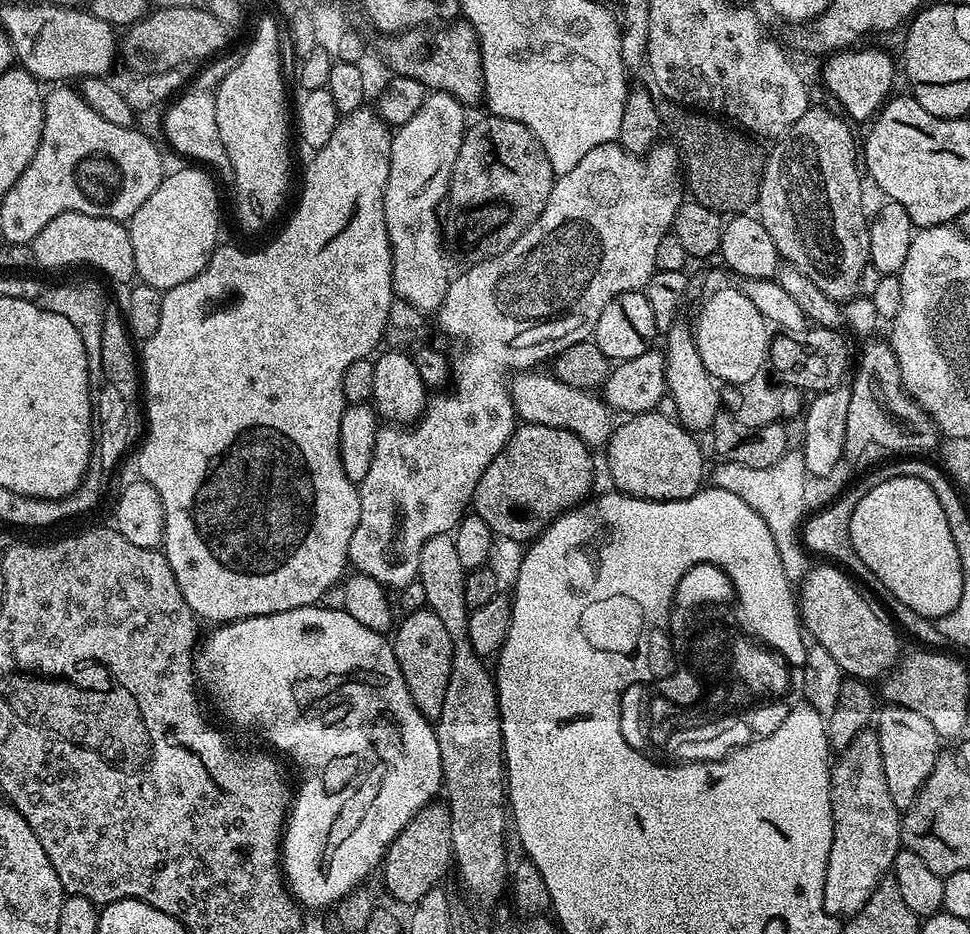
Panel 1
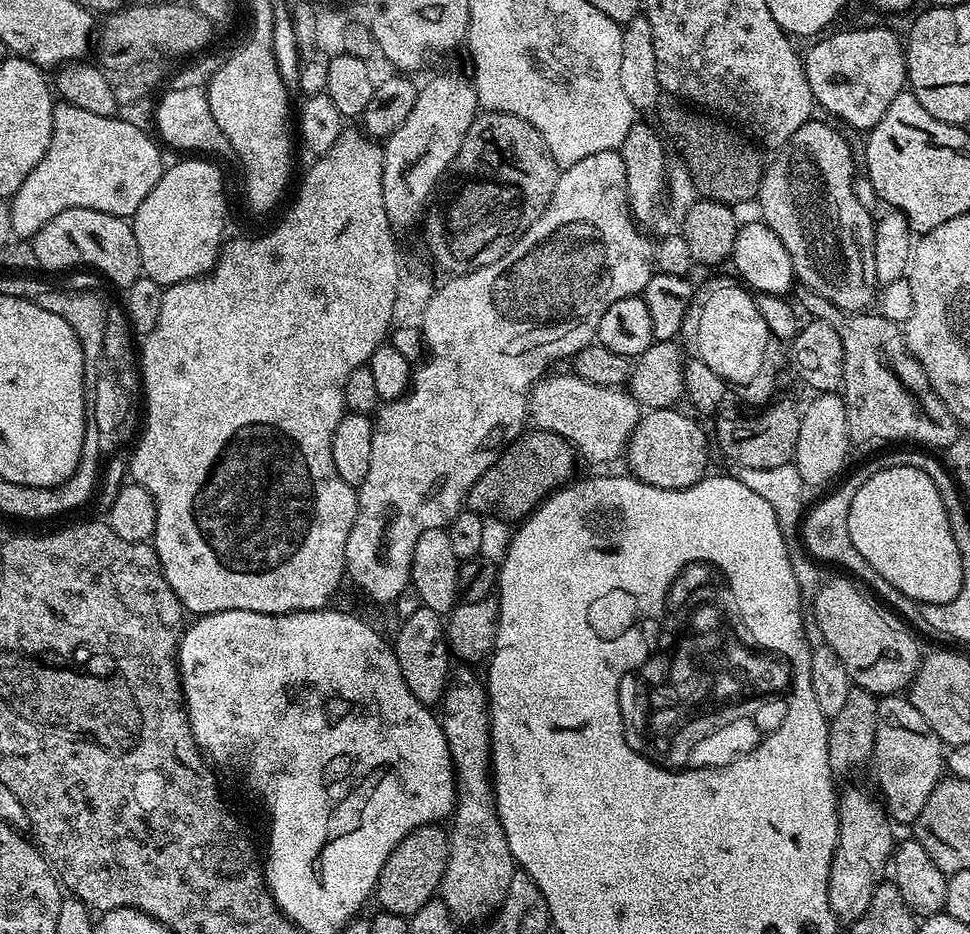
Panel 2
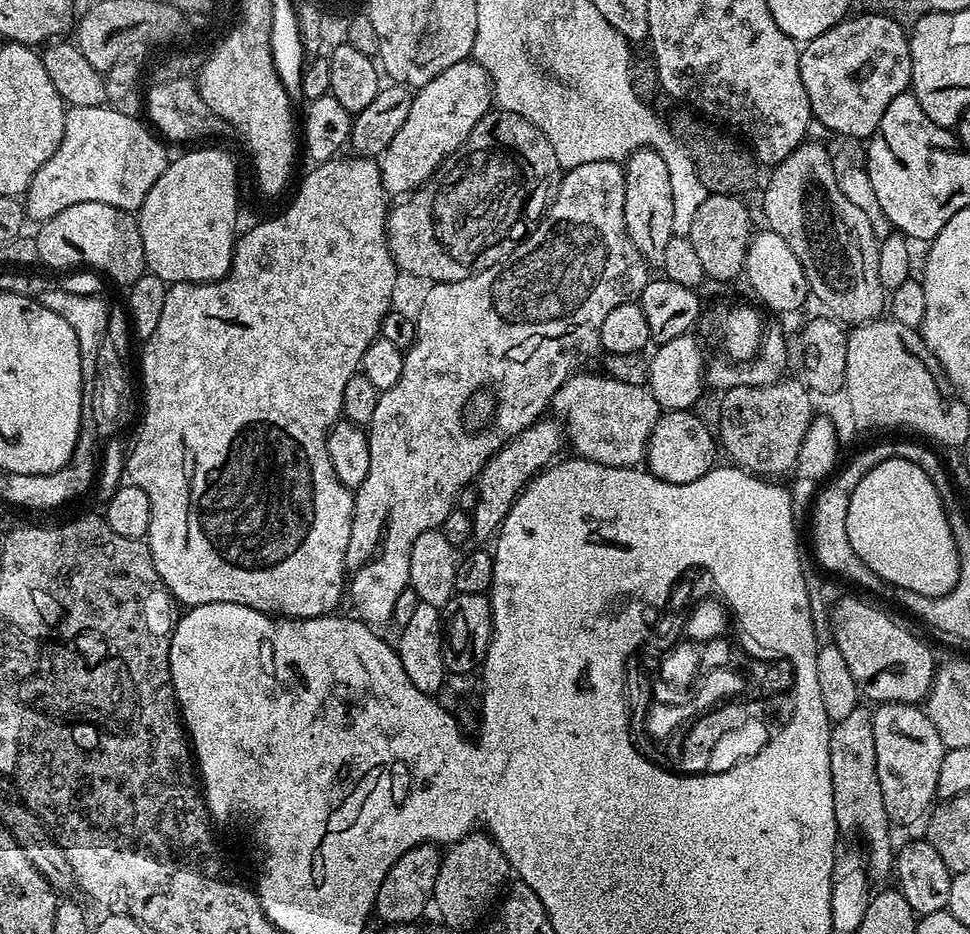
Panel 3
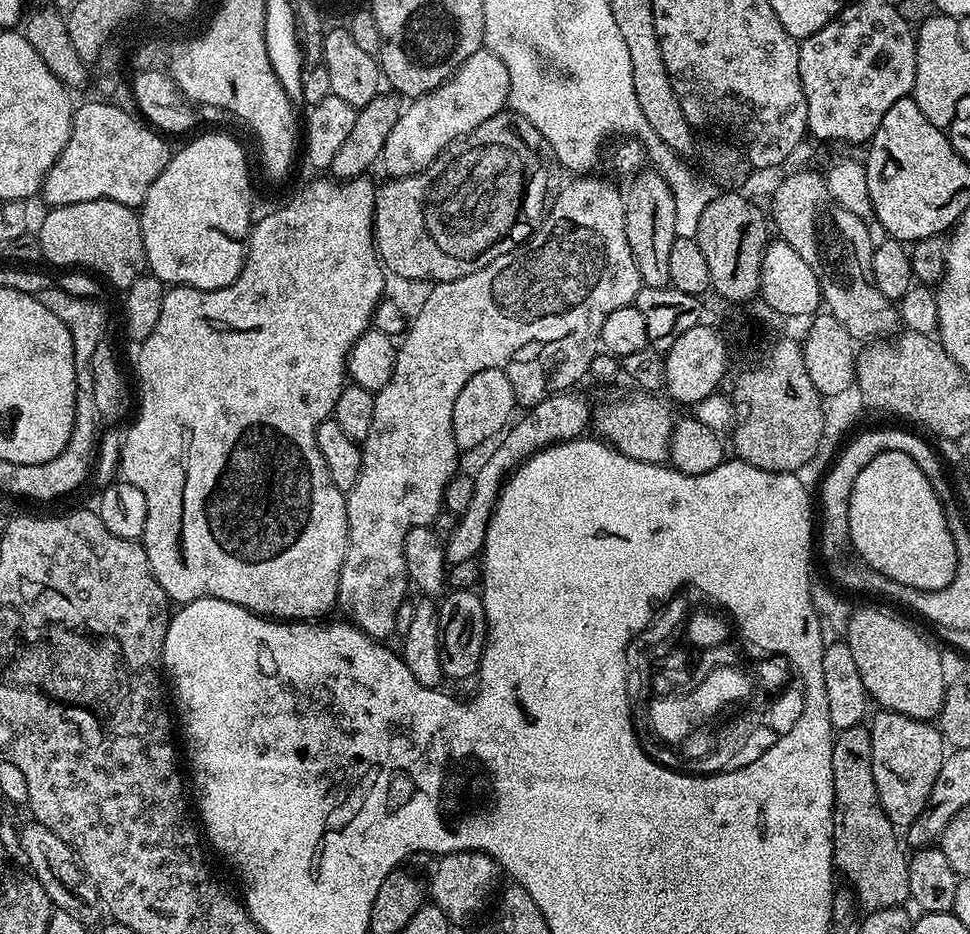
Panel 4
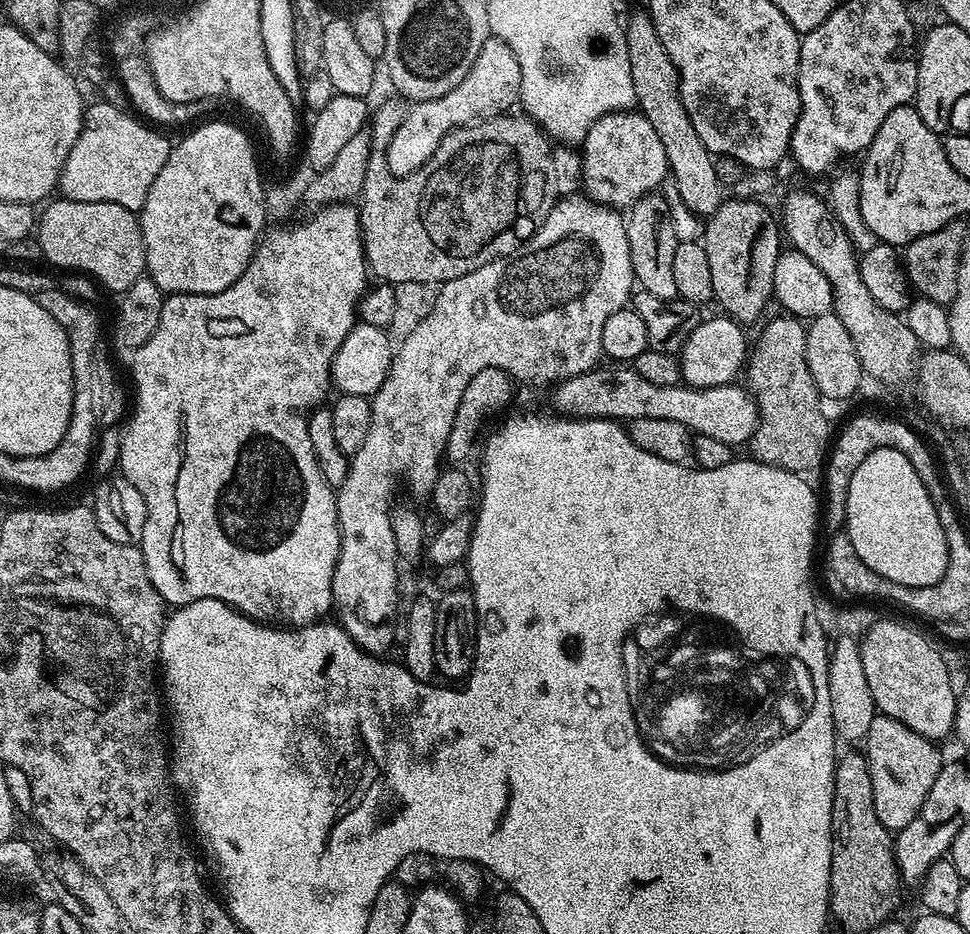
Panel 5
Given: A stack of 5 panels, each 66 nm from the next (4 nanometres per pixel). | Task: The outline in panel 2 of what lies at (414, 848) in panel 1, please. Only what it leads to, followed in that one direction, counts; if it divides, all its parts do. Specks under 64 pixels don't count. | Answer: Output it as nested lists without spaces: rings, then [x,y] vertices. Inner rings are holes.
[[[425,824],[422,828],[415,828],[386,858],[382,866],[382,874],[378,874],[374,900],[380,903],[383,911],[403,916],[412,917],[415,912],[422,910],[426,902],[430,902],[440,891],[440,883],[446,870],[448,861],[449,833],[436,824]]]

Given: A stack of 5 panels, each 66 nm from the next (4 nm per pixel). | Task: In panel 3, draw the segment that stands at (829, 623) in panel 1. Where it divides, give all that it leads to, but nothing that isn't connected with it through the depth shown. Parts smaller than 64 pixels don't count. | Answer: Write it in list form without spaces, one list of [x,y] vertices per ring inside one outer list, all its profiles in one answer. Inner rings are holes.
[[[844,596],[837,604],[835,601],[830,612],[831,620],[831,643],[842,650],[842,658],[846,666],[850,666],[850,674],[854,674],[854,682],[865,701],[914,705],[927,701],[938,660],[932,657],[931,650],[914,633],[907,632],[882,609],[856,596]]]

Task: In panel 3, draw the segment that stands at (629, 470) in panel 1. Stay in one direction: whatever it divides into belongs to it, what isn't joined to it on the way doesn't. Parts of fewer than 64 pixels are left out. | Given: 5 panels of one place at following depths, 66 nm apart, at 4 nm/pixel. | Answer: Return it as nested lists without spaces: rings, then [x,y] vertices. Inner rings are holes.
[[[692,410],[683,412],[665,411],[660,417],[660,421],[656,424],[656,428],[652,431],[652,439],[648,441],[648,455],[646,457],[647,471],[654,473],[658,478],[662,478],[666,482],[674,482],[675,484],[685,484],[686,482],[694,482],[698,478],[702,478],[712,468],[717,467],[716,448],[718,452],[718,440],[712,432],[696,417],[697,413]]]

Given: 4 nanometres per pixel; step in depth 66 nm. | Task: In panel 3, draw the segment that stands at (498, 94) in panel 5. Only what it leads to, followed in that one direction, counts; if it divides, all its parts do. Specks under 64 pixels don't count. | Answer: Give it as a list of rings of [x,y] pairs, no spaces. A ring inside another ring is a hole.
[[[471,58],[442,70],[438,78],[415,89],[410,115],[378,160],[385,193],[392,198],[403,198],[426,183],[439,170],[442,161],[466,142],[470,130],[493,104],[492,80],[481,64]]]

